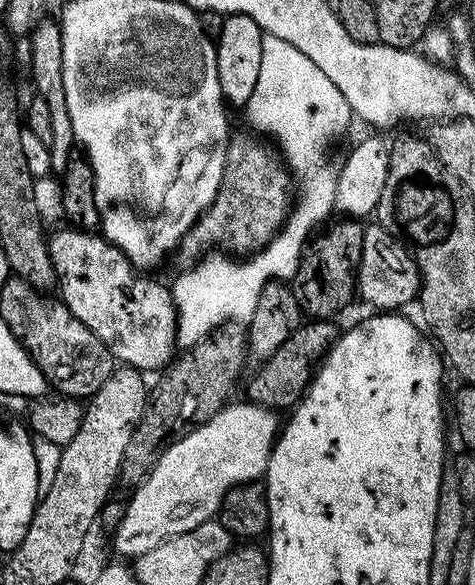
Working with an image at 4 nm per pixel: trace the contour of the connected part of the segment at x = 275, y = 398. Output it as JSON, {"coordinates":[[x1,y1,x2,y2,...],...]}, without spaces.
{"coordinates":[[306,320,301,326,297,326,268,356,268,360,257,367,254,379,246,386,245,397,256,406,267,406,272,411,289,411,298,405,298,399,306,392,306,387,310,385,311,378,314,377,321,361,329,352,330,347,338,341,340,333,339,327,334,327,335,323,330,320]]}

